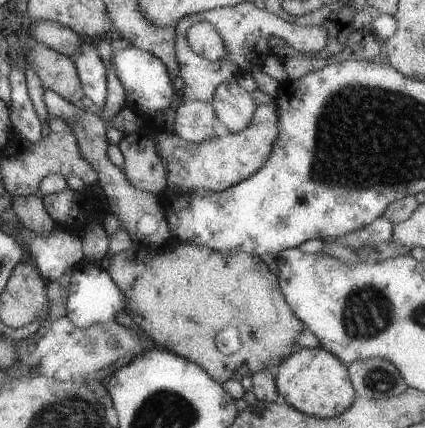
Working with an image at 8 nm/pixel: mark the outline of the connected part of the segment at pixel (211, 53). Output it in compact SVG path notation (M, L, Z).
M207 21L192 24L187 29L186 41L195 54L207 60L218 61L225 57L225 49L219 34Z

